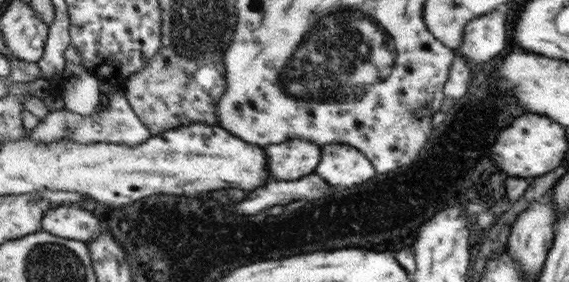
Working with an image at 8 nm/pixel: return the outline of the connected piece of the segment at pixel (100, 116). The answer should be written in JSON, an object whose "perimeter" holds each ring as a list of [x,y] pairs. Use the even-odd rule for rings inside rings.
{"perimeter":[[[118,87],[118,89],[113,89],[107,93],[110,97],[109,106],[105,107],[103,111],[97,111],[93,115],[86,116],[76,114],[75,111],[67,107],[61,108],[55,112],[50,112],[29,133],[29,136],[39,143],[55,143],[60,139],[70,139],[87,145],[90,143],[121,143],[133,146],[141,145],[154,136],[147,124],[136,114],[125,87]]]}

